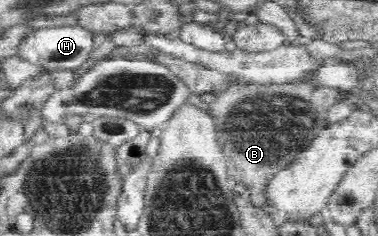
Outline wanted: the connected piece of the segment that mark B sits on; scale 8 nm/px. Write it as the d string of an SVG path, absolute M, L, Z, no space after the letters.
M233 77L226 78L226 86L214 88L199 96L207 114L214 120L217 130L217 140L224 153L230 159L228 175L233 183L244 185L250 193L252 204L266 215L285 220L285 212L277 210L270 204L270 182L306 149L306 146L316 137L320 129L329 126L327 113L340 100L346 99L338 88L327 84L317 84L312 80L294 81L284 84L244 83Z

